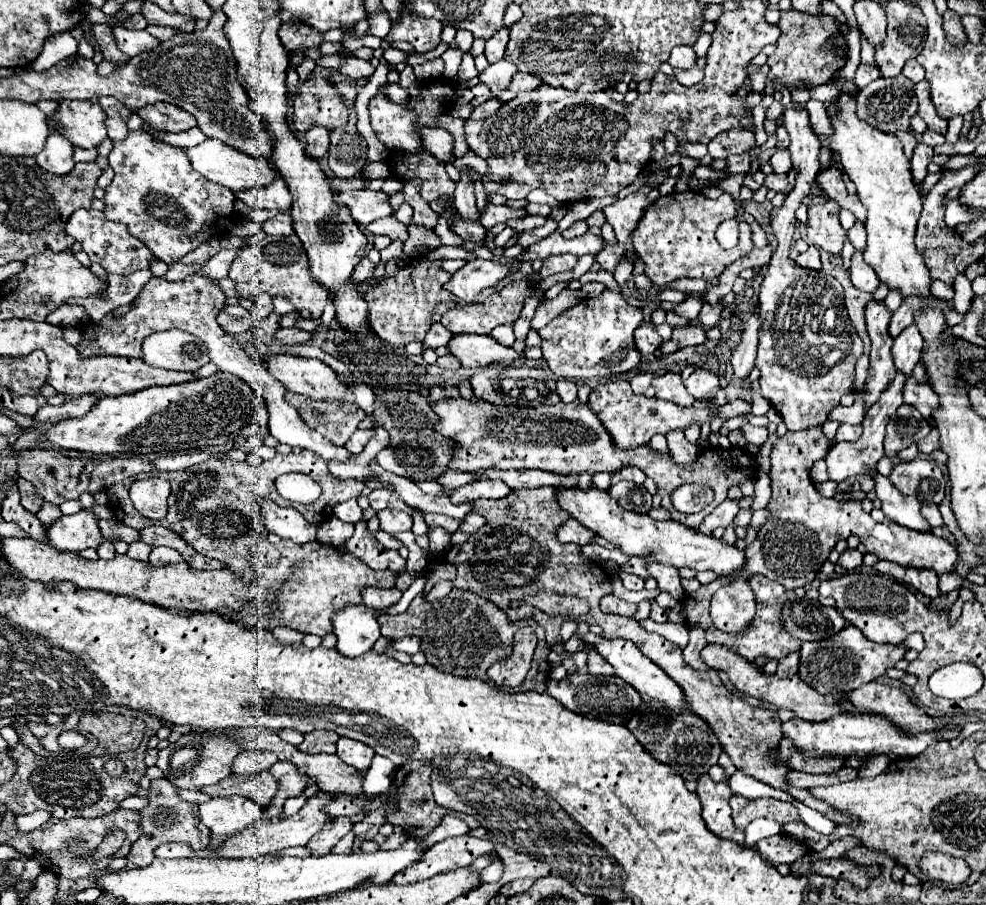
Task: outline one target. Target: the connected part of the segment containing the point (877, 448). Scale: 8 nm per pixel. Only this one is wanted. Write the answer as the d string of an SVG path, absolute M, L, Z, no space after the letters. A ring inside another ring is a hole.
M897 371L897 377L893 379L893 383L889 383L889 389L885 389L885 393L881 393L877 405L871 405L871 417L865 417L865 429L863 435L853 441L837 441L829 447L829 453L825 455L825 463L827 463L827 475L831 481L843 481L851 475L861 475L861 473L869 473L869 469L875 469L875 463L885 455L883 451L883 439L885 439L885 425L891 417L891 413L895 413L901 405L903 405L903 397L901 397L901 387L905 387L905 373Z

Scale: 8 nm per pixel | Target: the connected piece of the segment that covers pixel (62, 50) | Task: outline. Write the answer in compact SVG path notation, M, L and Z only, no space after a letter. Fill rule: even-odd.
M65 31L59 35L51 35L45 45L43 51L39 53L39 57L31 63L33 71L45 71L49 67L53 67L55 63L71 57L77 53L77 41Z

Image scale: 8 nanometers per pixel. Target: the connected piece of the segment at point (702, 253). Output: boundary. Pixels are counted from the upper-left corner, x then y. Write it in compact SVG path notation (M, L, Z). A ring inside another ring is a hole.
M693 189L659 197L643 211L635 231L631 233L633 251L645 263L645 275L655 285L667 285L683 277L719 277L731 263L753 249L751 225L747 221L739 221L739 243L733 249L723 249L715 239L717 227L733 217L737 217L737 213L729 193L723 193L715 201Z

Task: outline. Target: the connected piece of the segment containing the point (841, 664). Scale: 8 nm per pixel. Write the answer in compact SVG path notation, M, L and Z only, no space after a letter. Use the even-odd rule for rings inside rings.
M849 625L841 633L835 633L831 639L801 645L799 677L823 695L825 693L849 693L869 681L883 677L885 671L889 667L895 667L895 663L901 661L907 651L909 647L901 643L899 645L873 643L859 629L853 629L853 625Z

